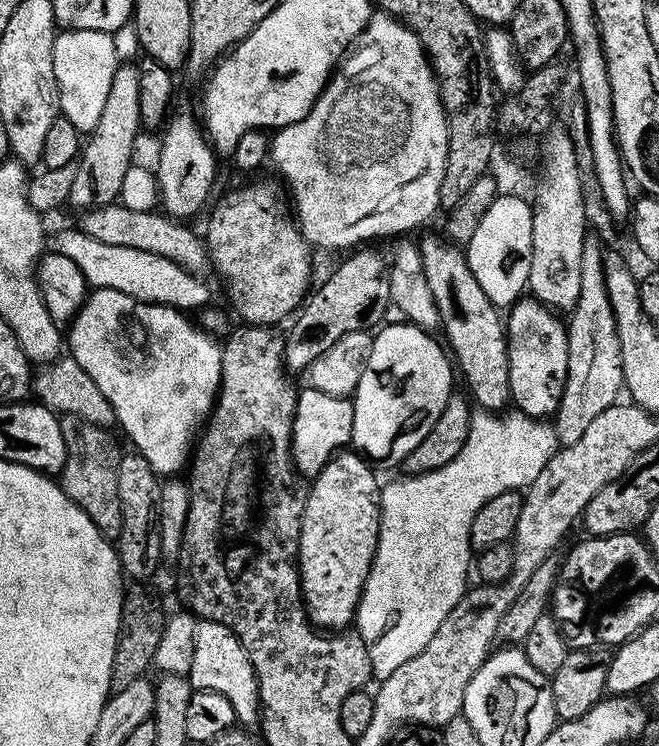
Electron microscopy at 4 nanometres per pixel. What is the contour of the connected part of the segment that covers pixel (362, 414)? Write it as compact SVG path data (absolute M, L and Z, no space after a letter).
M385 323L379 329L381 332L373 335L370 358L352 400L352 444L373 465L381 464L384 468L403 465L410 450L430 434L434 422L446 410L446 402L454 395L454 364L449 353L443 347L440 349L434 335L425 329L401 323Z

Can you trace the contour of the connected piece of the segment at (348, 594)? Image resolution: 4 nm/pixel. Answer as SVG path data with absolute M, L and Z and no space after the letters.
M352 450L333 456L311 481L312 489L306 492L304 513L300 519L300 594L304 598L308 619L320 630L344 630L353 623L380 537L381 485L376 485L373 465L363 455L348 451Z

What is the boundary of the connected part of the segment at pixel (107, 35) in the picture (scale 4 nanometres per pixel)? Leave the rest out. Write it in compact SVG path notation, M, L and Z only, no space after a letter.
M98 30L57 31L56 41L52 47L54 54L54 78L58 82L60 111L82 134L90 133L98 126L102 110L106 107L106 97L110 94L110 82L118 67L116 44L113 33Z

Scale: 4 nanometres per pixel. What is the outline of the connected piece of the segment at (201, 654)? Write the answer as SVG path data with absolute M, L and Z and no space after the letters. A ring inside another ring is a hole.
M200 620L194 634L194 662L190 662L187 675L193 689L222 694L234 708L236 724L252 730L260 722L260 691L254 666L242 642L226 626L213 620ZM245 724L245 725L244 725Z

